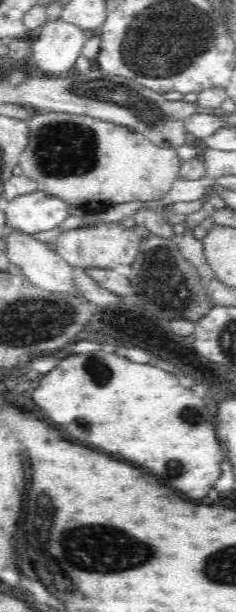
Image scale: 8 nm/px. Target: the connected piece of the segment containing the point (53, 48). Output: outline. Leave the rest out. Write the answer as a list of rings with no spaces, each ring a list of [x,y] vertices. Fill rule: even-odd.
[[[59,19],[48,21],[39,36],[29,43],[28,58],[36,71],[46,76],[59,76],[75,70],[86,37],[80,28]]]

